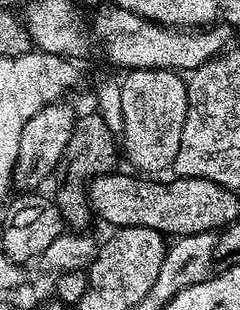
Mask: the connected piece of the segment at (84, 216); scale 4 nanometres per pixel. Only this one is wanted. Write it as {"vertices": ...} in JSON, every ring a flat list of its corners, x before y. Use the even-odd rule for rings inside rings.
{"vertices":[[97,113,91,115,81,114,76,121,76,127,70,133,70,141,64,150,64,159,68,163,68,176,60,187,60,192,54,195,56,208,65,224,73,232,80,233,91,223,94,223,92,204,88,201,88,184,100,175,110,175,117,170,116,151,118,155,118,139,110,131,108,125],[72,159,72,160,70,160]]}

